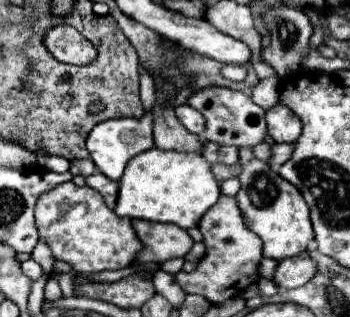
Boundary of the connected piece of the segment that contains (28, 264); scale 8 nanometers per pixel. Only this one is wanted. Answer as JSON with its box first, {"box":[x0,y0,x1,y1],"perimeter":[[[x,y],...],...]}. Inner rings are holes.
{"box":[21,258,43,281],"perimeter":[[[32,258],[21,263],[21,268],[24,274],[32,281],[38,280],[43,274],[42,267]]]}

